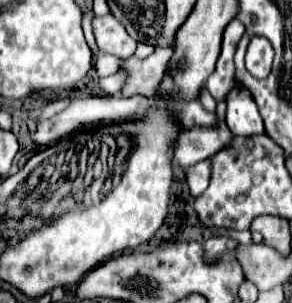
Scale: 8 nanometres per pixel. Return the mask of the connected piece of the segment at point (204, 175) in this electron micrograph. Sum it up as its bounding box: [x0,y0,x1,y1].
[184,159,210,197]

